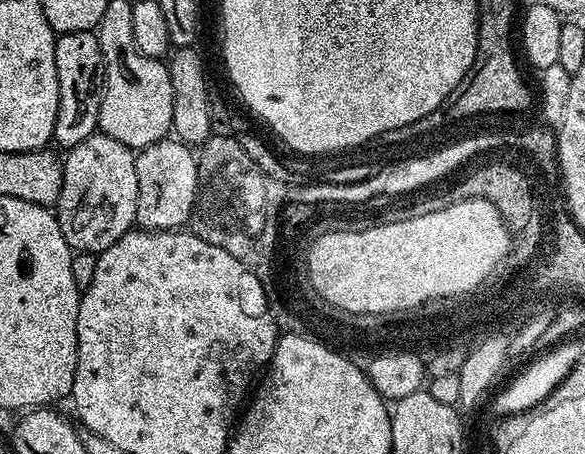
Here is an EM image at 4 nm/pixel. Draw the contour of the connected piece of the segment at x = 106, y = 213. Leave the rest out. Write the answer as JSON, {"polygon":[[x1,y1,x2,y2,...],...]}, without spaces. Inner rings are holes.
{"polygon":[[96,133,85,137,81,145,70,148,63,159,63,180,57,204,57,218,61,225,61,233,65,233,65,241,72,252,87,251,98,256,100,251,109,249,113,241,117,241,126,231,136,226,137,213,137,165,136,152,130,147,121,145,121,141,113,141,113,137]]}

